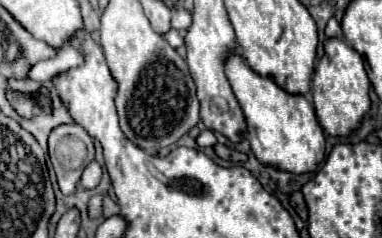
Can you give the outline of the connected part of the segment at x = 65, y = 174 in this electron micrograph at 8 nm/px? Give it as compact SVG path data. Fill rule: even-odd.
M59 125L49 135L49 157L63 195L73 195L83 169L95 157L93 139L81 125Z

